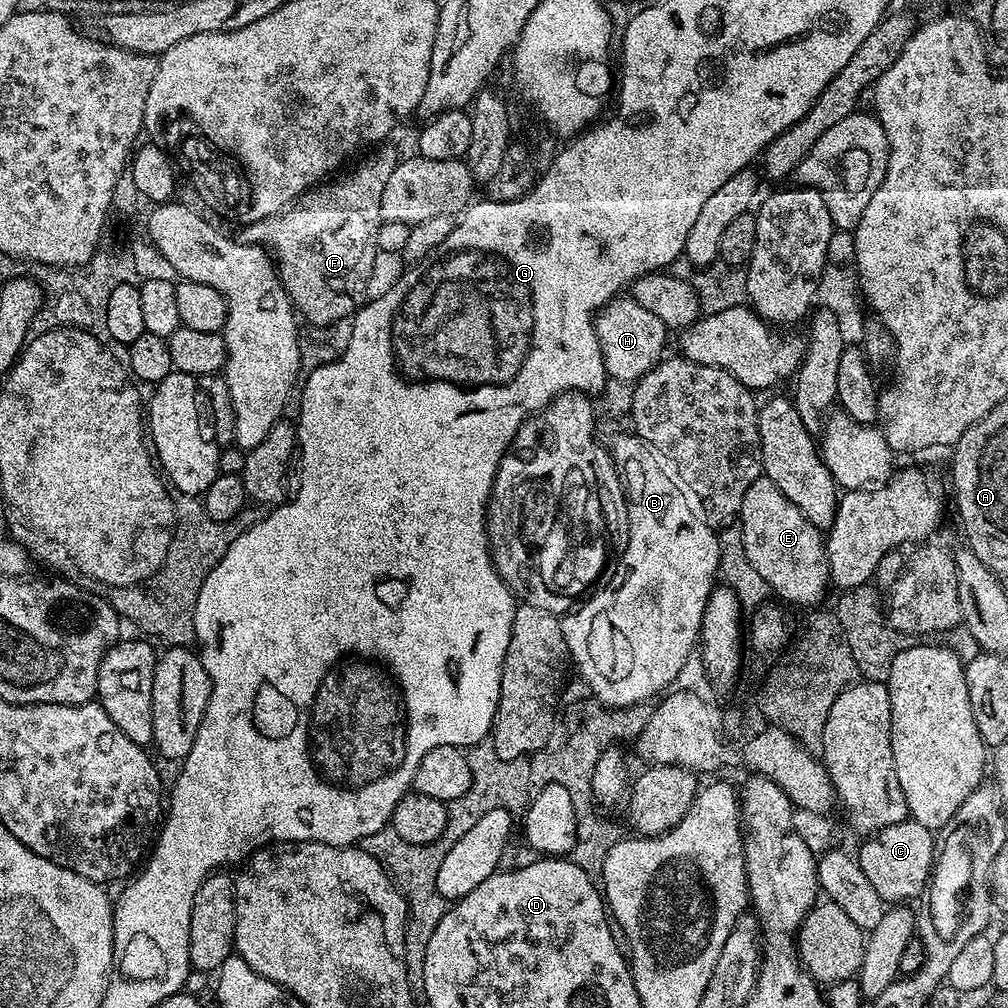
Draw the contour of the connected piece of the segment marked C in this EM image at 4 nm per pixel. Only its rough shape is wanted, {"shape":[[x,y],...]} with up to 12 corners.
{"shape":[[914,819],[869,835],[862,874],[886,902],[928,887],[933,829]]}

